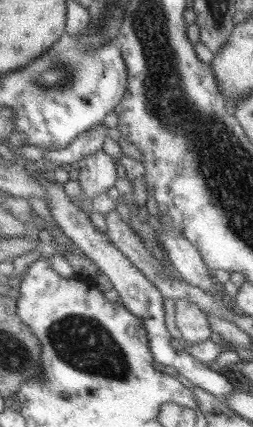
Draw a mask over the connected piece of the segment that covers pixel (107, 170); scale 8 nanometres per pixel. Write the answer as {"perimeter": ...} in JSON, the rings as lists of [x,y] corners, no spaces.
{"perimeter":[[[101,149],[81,158],[78,166],[77,183],[84,203],[90,203],[94,196],[106,193],[118,179],[115,163]]]}

